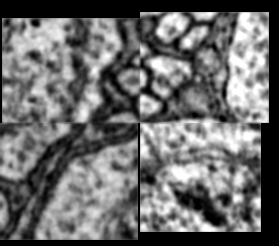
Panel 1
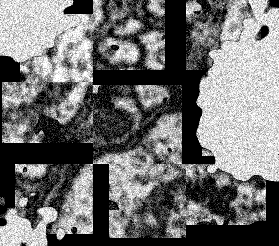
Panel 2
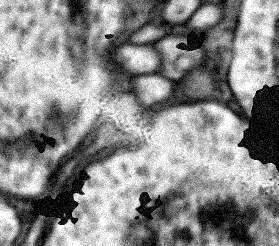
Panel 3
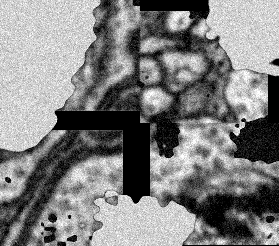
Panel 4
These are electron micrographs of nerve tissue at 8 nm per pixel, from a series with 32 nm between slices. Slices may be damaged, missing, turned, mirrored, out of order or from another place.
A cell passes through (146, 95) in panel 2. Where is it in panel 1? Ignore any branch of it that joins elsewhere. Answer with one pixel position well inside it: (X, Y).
(142, 106)

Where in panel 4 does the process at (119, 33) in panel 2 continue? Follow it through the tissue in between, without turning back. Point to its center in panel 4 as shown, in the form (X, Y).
(154, 45)

